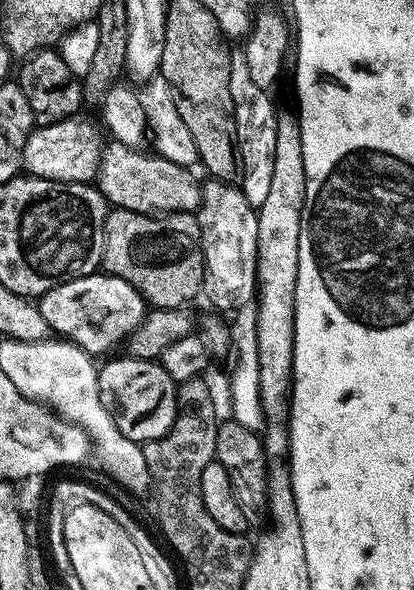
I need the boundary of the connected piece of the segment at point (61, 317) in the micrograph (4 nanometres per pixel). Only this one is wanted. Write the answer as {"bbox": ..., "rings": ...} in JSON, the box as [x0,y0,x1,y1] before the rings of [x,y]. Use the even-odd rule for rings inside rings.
{"bbox":[37,272,145,356],"rings":[[[96,272],[84,278],[69,280],[65,284],[55,286],[49,292],[42,294],[38,299],[37,305],[43,321],[47,323],[52,331],[56,330],[59,333],[56,335],[74,342],[86,354],[92,356],[105,353],[117,342],[122,343],[136,327],[143,323],[143,315],[145,313],[143,297],[125,280],[106,272]]]}

